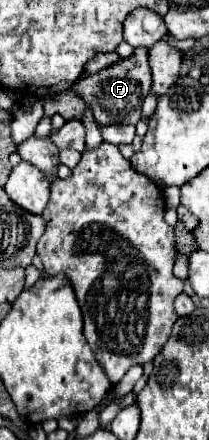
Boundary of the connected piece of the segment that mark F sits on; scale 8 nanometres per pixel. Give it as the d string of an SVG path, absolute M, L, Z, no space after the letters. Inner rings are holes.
M136 48L130 58L120 60L96 74L84 74L76 86L72 86L72 92L82 98L94 114L94 120L102 126L108 124L136 124L140 120L142 102L150 92L150 66L148 66L148 50Z

